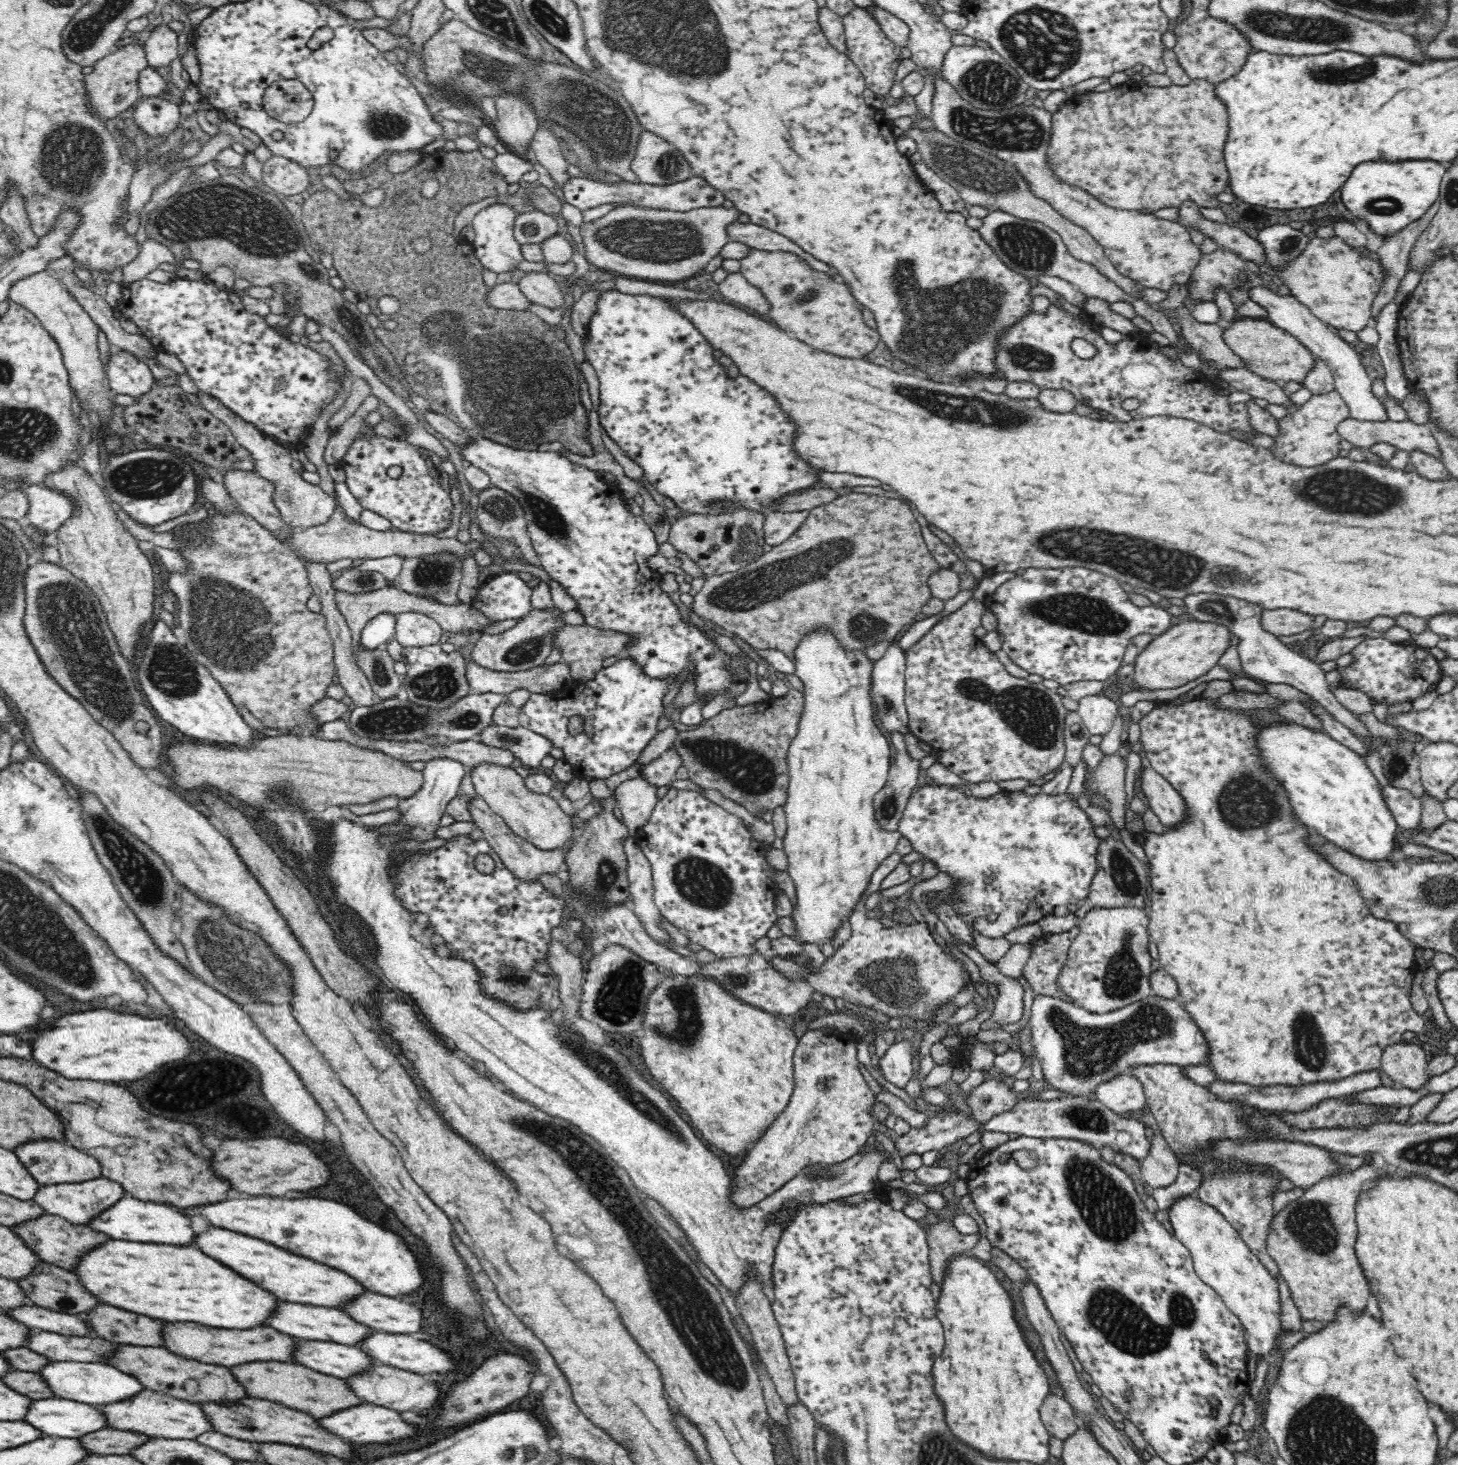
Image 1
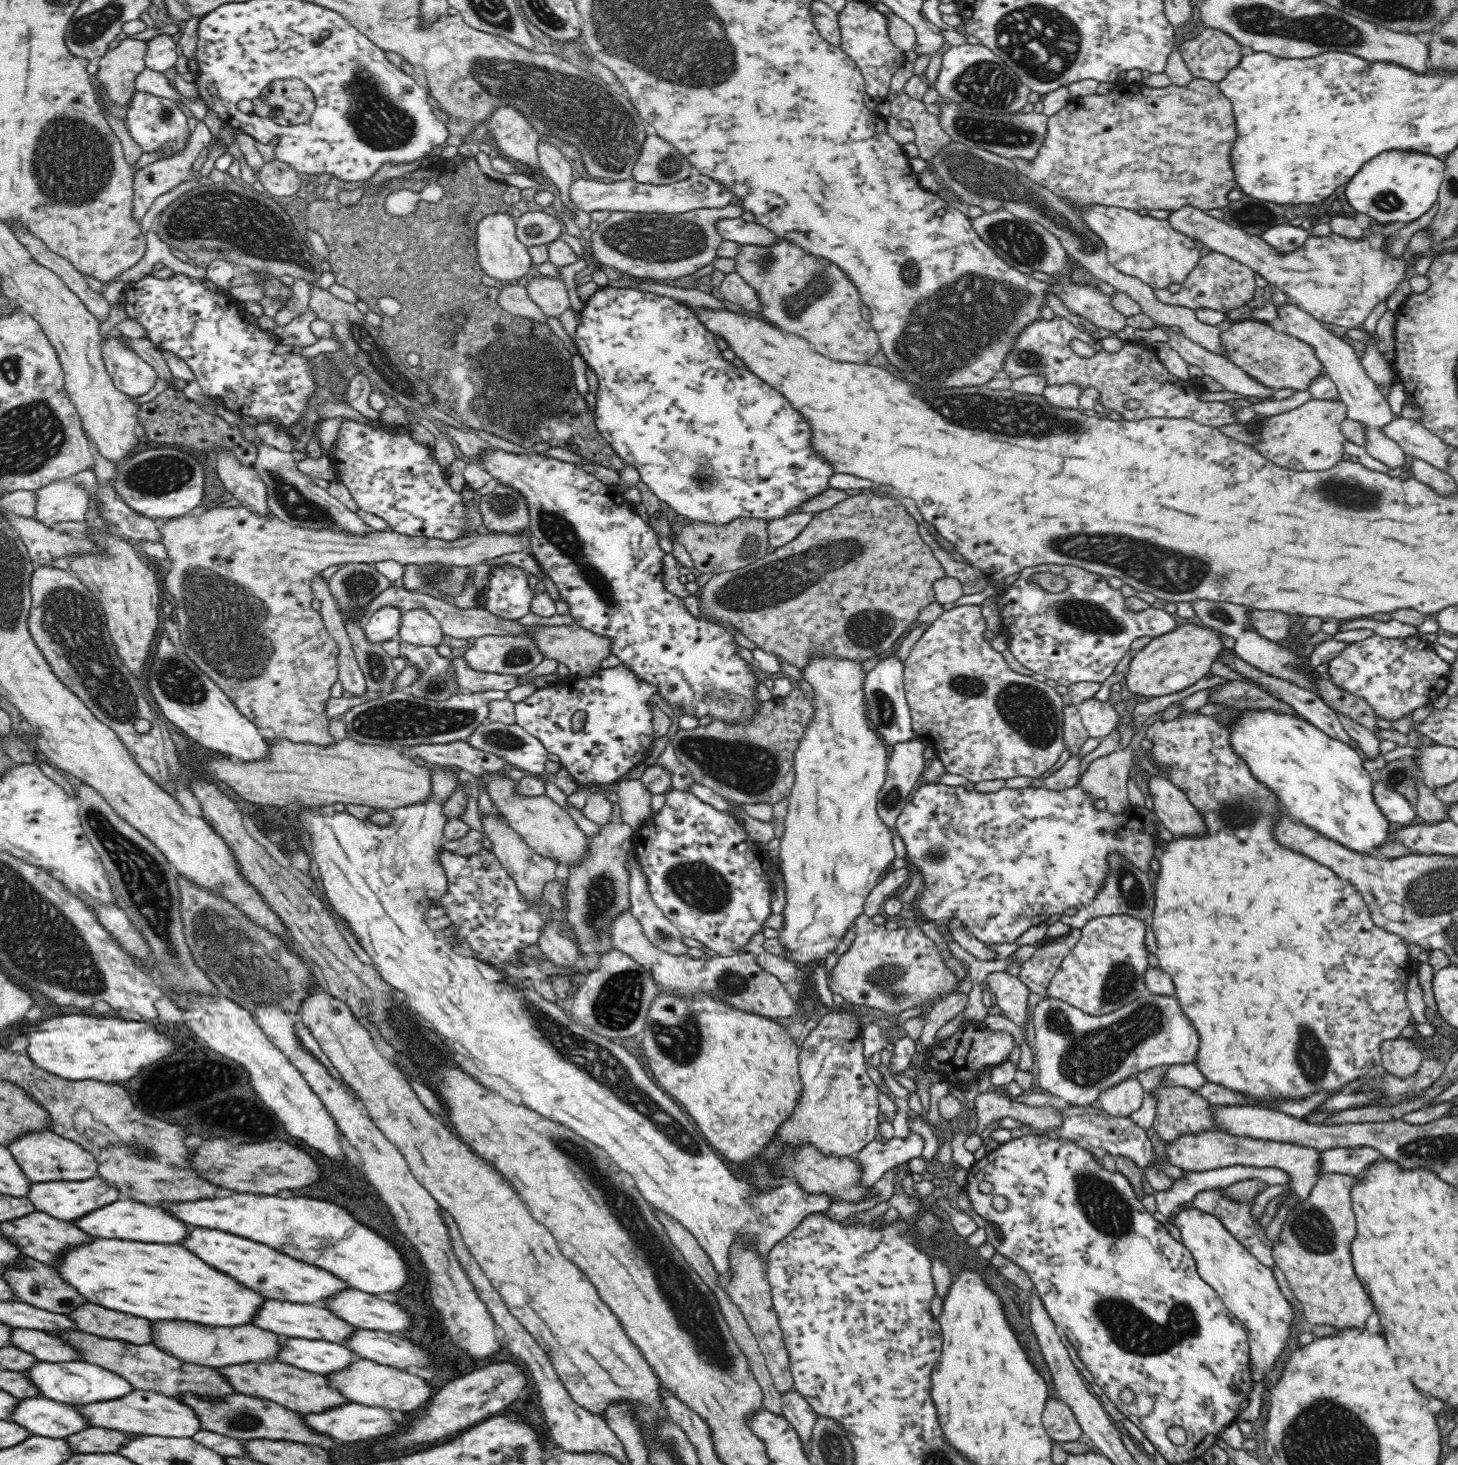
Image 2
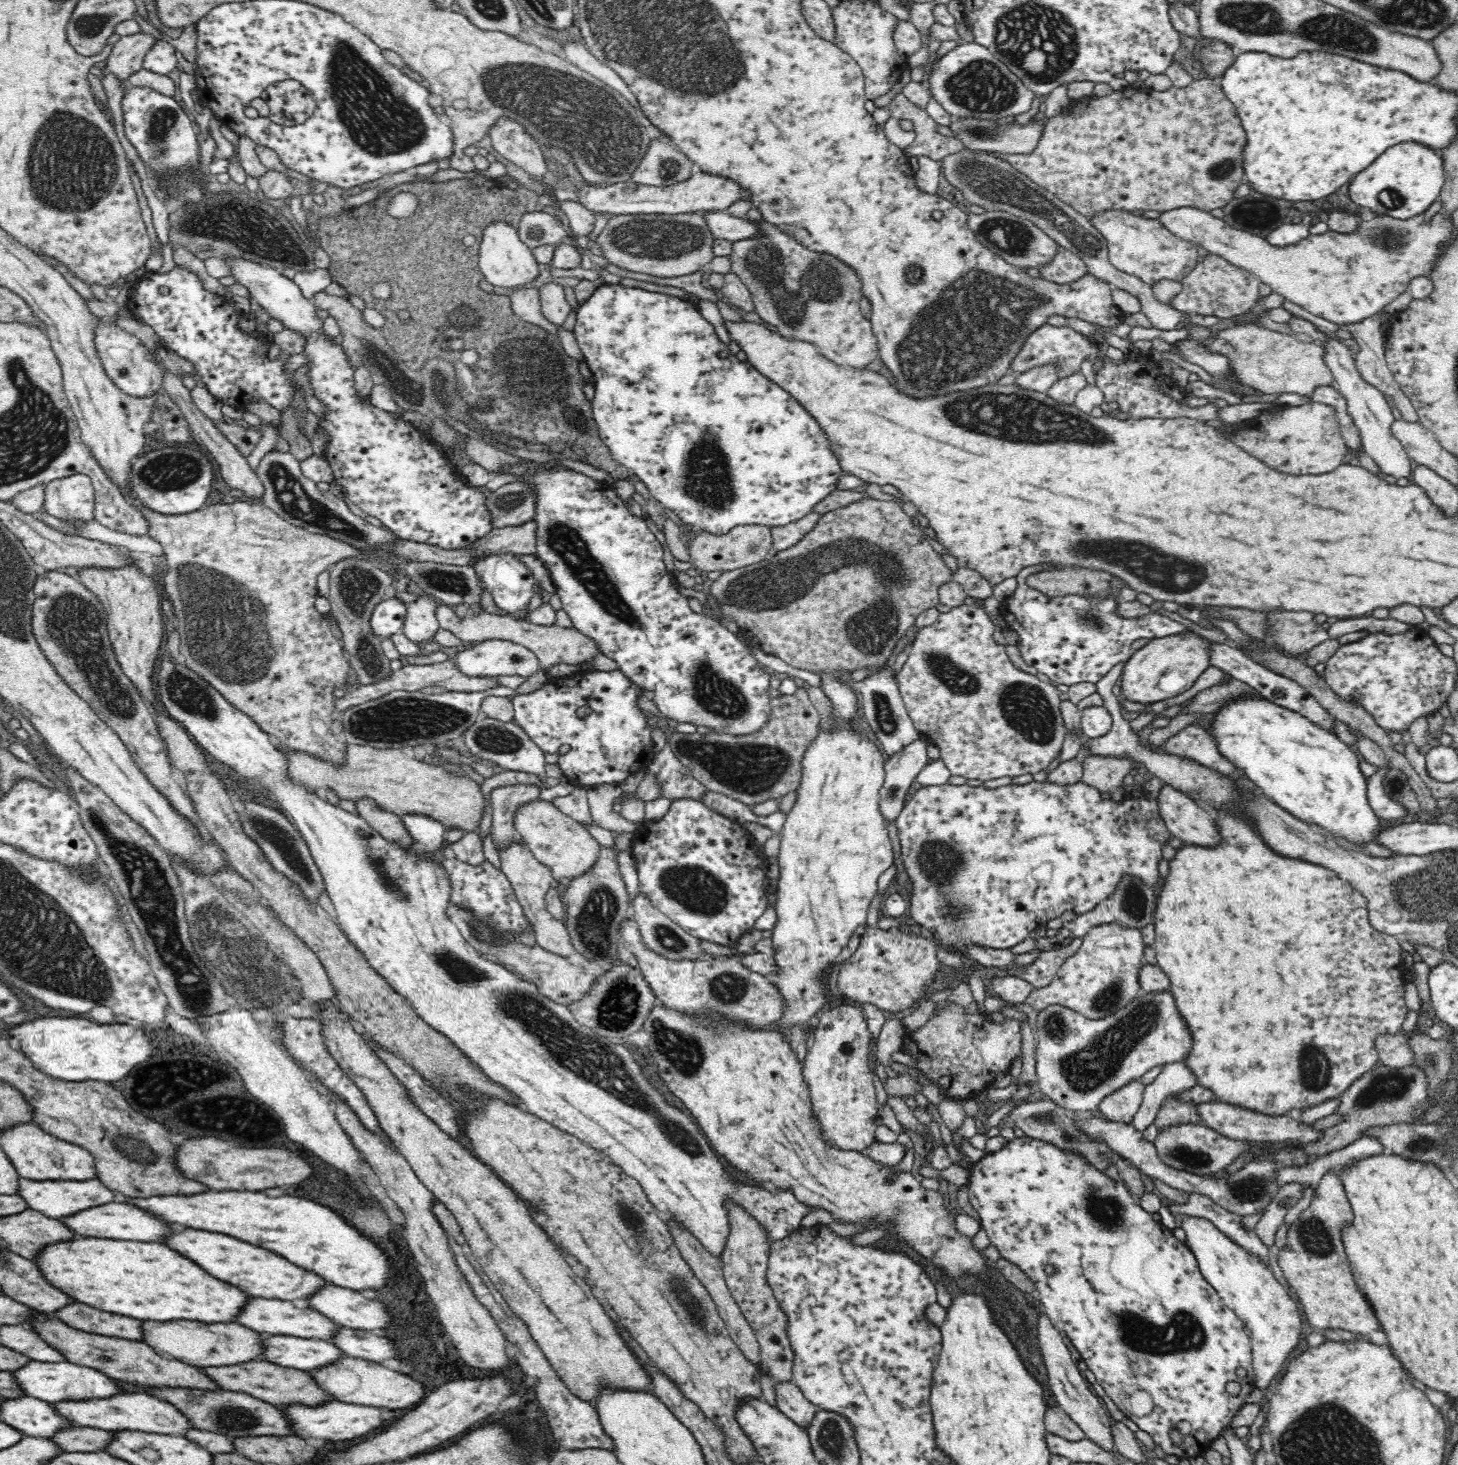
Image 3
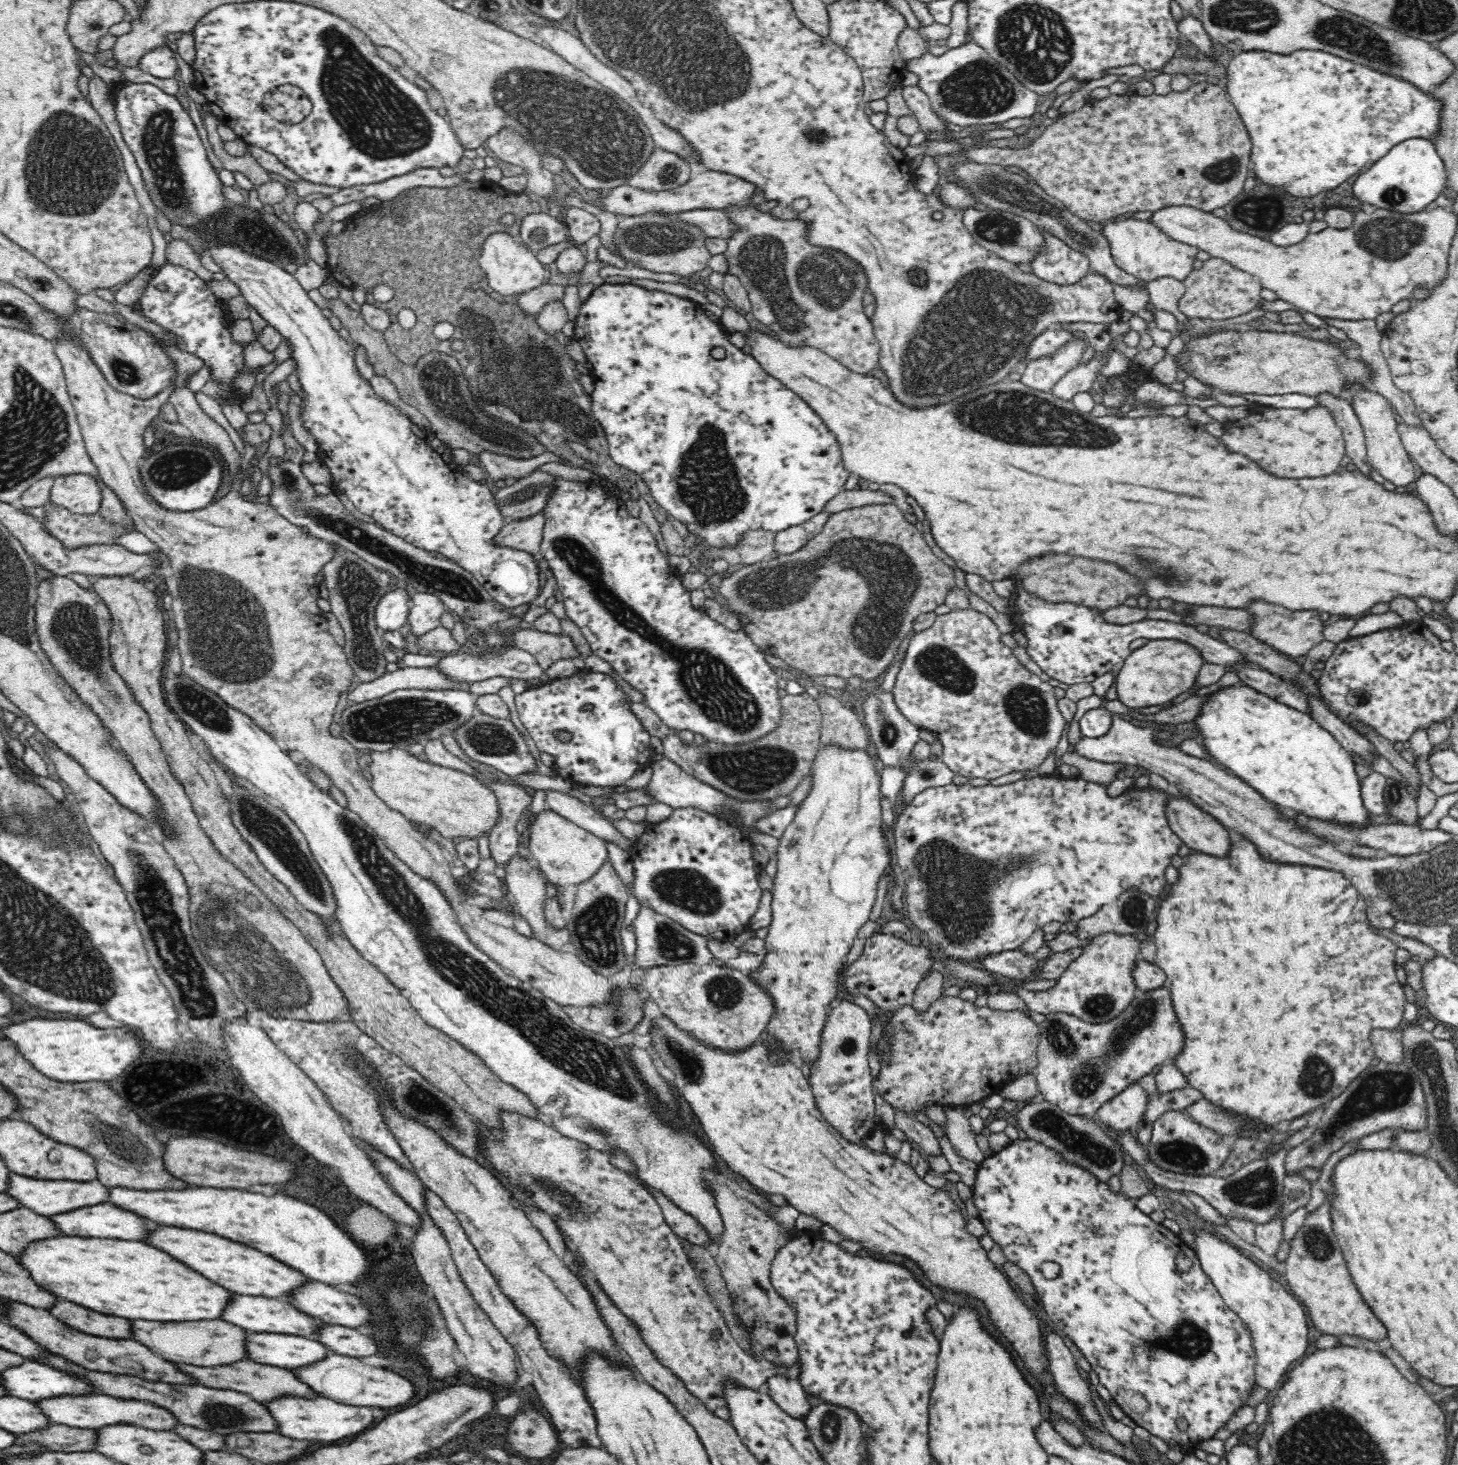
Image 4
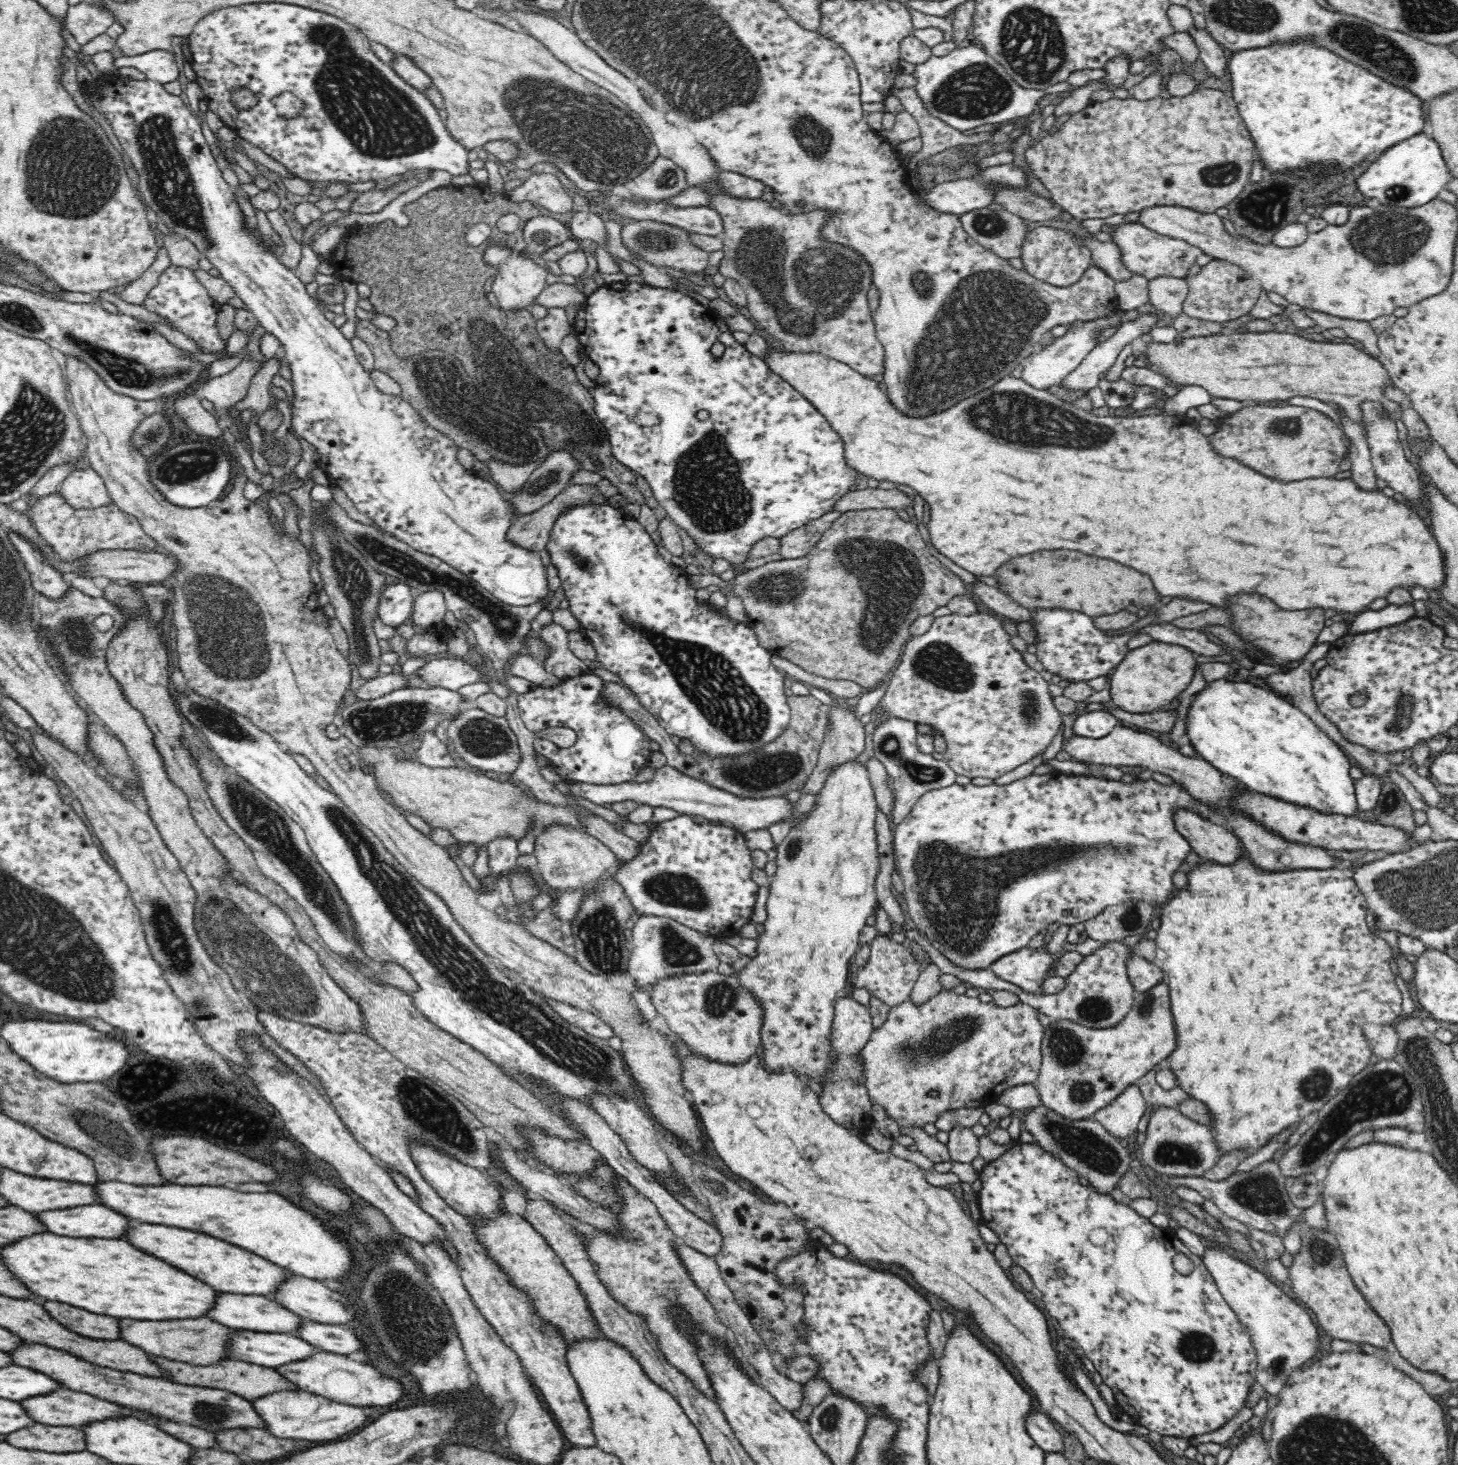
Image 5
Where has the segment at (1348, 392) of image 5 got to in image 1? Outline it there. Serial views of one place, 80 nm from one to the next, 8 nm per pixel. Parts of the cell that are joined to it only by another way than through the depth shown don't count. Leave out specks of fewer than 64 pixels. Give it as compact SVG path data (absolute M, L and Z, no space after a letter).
M1244 317L1234 319L1232 325L1223 331L1223 339L1229 347L1249 364L1249 369L1268 380L1272 380L1281 385L1290 382L1303 382L1306 374L1314 368L1314 356L1303 342L1300 342L1295 336L1288 334L1285 330L1278 328L1267 319Z

